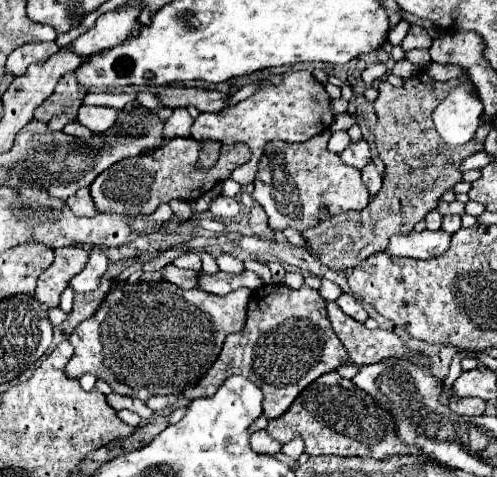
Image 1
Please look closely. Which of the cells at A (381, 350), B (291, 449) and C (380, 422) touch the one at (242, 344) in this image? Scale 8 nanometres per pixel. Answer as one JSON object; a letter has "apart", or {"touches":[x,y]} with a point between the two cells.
{"A":{"touches":[335,332]},"B":"apart","C":{"touches":[301,391]}}

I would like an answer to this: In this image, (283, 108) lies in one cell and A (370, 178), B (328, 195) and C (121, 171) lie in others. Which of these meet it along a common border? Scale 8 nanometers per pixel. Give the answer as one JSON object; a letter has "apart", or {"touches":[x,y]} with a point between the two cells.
{"A":"apart","B":{"touches":[285,141]},"C":{"touches":[246,146]}}

